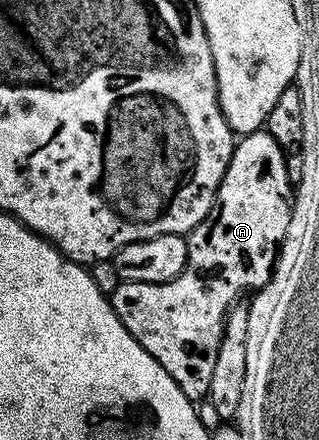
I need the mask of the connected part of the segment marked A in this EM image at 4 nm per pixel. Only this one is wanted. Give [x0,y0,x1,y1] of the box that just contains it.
[110,131,294,403]

